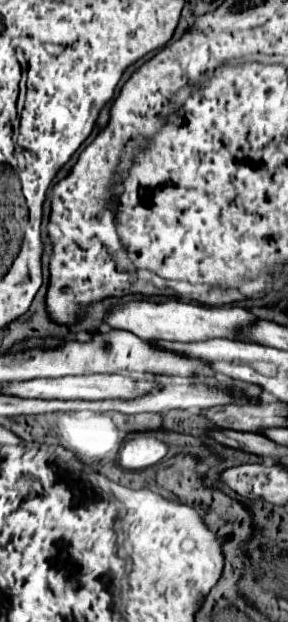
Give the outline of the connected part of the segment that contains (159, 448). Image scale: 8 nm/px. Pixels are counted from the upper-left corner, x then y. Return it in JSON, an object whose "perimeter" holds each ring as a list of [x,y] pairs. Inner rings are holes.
{"perimeter":[[[140,434],[128,440],[120,450],[120,466],[140,470],[158,464],[168,452],[168,446],[154,438],[154,434]]]}

